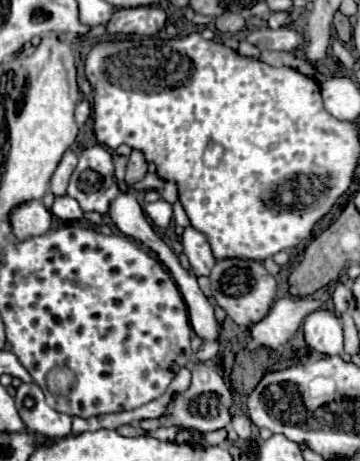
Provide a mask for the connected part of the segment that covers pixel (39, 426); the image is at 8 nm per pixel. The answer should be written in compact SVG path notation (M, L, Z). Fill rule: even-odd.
M32 382L32 384L22 384L16 390L16 408L26 424L26 428L48 436L48 438L64 438L70 434L70 424L72 418L66 414L56 412L46 404L44 392Z

